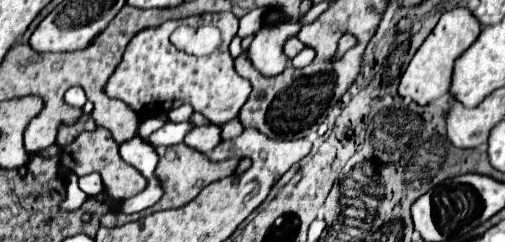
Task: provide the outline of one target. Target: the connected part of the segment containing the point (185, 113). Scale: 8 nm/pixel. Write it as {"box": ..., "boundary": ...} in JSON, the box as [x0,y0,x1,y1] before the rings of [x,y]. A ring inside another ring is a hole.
{"box":[168,104,193,123],"boundary":[[[185,104],[178,108],[170,110],[168,112],[168,117],[170,121],[180,123],[188,120],[193,112],[193,108],[190,105]]]}

